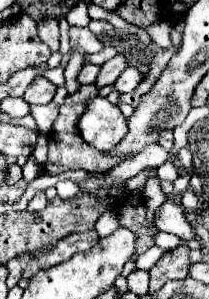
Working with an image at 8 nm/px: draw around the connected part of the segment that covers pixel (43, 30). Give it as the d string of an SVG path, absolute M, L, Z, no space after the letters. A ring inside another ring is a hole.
M38 22L38 34L52 52L58 52L58 46L60 46L58 22Z

